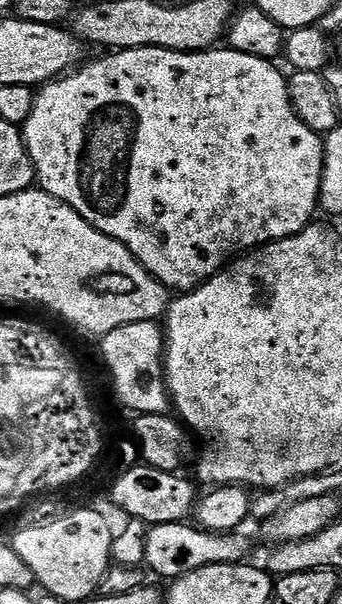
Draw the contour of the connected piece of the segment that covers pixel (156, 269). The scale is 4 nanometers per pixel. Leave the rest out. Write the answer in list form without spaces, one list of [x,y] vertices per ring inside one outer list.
[[[145,46],[144,48],[136,48],[135,50],[120,50],[107,54],[110,54],[107,58],[98,58],[95,62],[90,63],[87,61],[85,64],[79,65],[73,72],[67,73],[65,76],[59,76],[45,83],[34,95],[34,107],[26,123],[24,123],[20,129],[22,132],[22,139],[26,142],[26,147],[28,148],[28,156],[34,165],[34,177],[37,185],[44,193],[51,194],[56,200],[68,204],[76,212],[80,212],[80,216],[84,216],[84,220],[88,220],[88,224],[92,224],[100,232],[104,232],[108,236],[115,238],[118,242],[122,242],[126,245],[132,252],[132,256],[135,260],[137,260],[154,279],[174,292],[189,292],[196,289],[196,287],[201,286],[203,282],[207,282],[210,277],[223,269],[235,256],[241,255],[243,252],[249,252],[257,247],[265,246],[268,242],[278,242],[281,238],[299,234],[301,230],[315,221],[314,214],[317,215],[319,213],[318,196],[320,194],[320,180],[322,179],[322,168],[324,166],[324,150],[322,148],[324,138],[323,135],[312,132],[312,128],[308,128],[308,124],[304,124],[304,120],[300,120],[300,116],[296,116],[296,112],[290,106],[287,75],[285,73],[282,75],[281,72],[274,67],[275,63],[273,61],[257,58],[256,56],[244,56],[244,52],[236,52],[229,48],[189,51],[165,50],[164,48],[156,48],[155,46]]]

